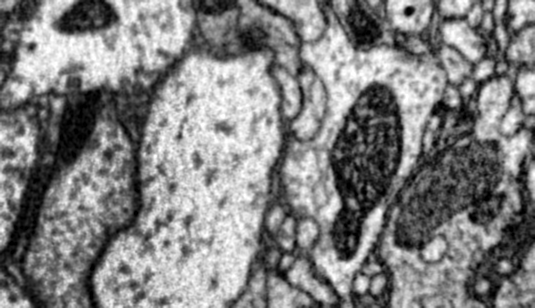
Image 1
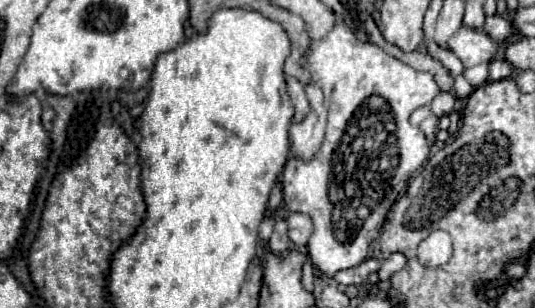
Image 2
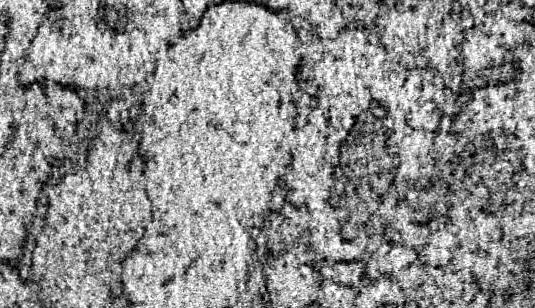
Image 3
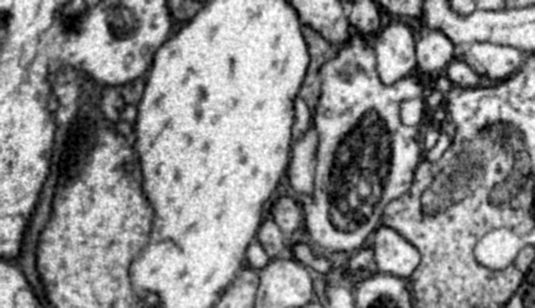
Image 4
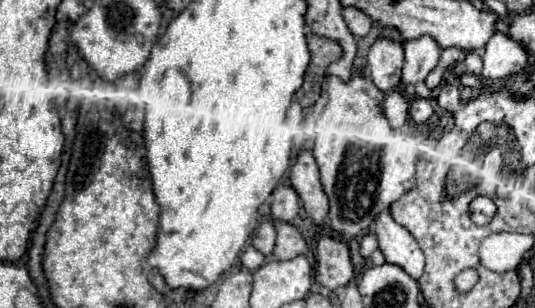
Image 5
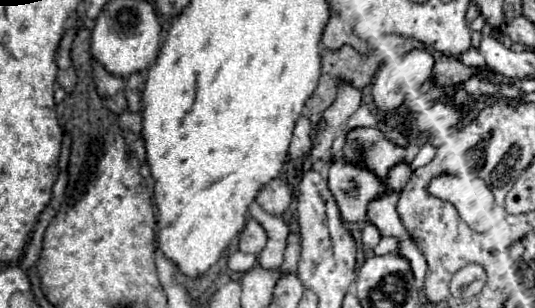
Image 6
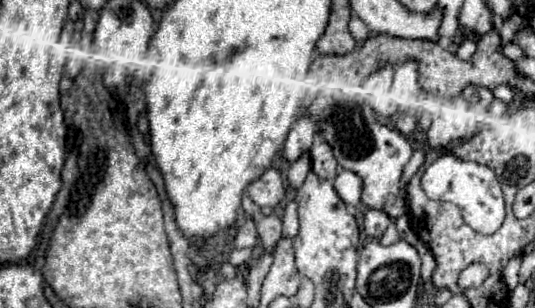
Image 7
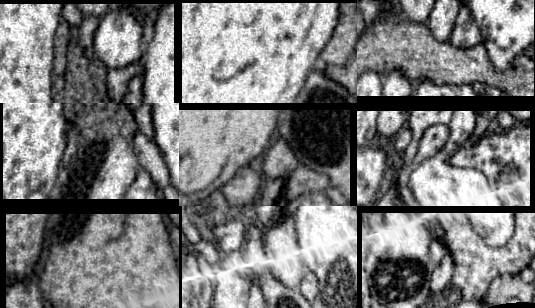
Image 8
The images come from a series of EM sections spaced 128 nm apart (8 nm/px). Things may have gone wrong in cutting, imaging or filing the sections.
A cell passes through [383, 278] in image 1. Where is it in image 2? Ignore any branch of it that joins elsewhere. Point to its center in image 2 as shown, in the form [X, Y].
[395, 262]

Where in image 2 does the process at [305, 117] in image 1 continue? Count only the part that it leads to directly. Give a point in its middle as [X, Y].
[306, 138]

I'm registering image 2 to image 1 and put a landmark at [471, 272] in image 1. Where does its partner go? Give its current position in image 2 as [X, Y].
[469, 273]

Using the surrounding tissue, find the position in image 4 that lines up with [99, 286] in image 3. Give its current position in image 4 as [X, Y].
[102, 287]

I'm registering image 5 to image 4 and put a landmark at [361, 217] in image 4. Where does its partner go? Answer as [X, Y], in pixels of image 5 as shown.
[365, 217]

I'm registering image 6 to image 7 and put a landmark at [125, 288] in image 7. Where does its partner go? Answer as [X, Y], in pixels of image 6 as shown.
[117, 291]

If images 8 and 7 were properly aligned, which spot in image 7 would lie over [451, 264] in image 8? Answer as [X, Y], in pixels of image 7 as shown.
[443, 256]

